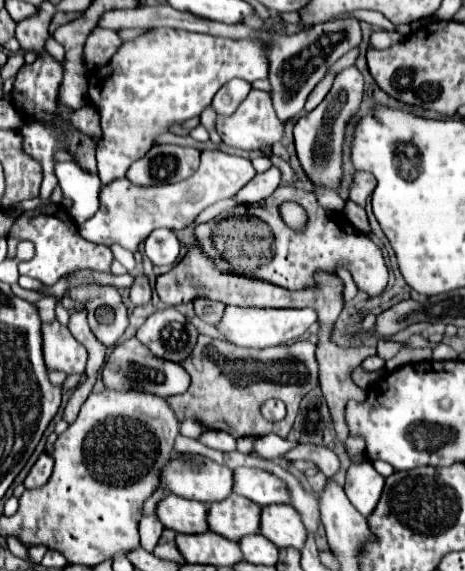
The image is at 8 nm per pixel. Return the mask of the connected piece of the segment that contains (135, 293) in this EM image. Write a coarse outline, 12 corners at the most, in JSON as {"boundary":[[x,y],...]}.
{"boundary":[[137,276],[131,286],[133,306],[143,306],[151,300],[147,276]]}

